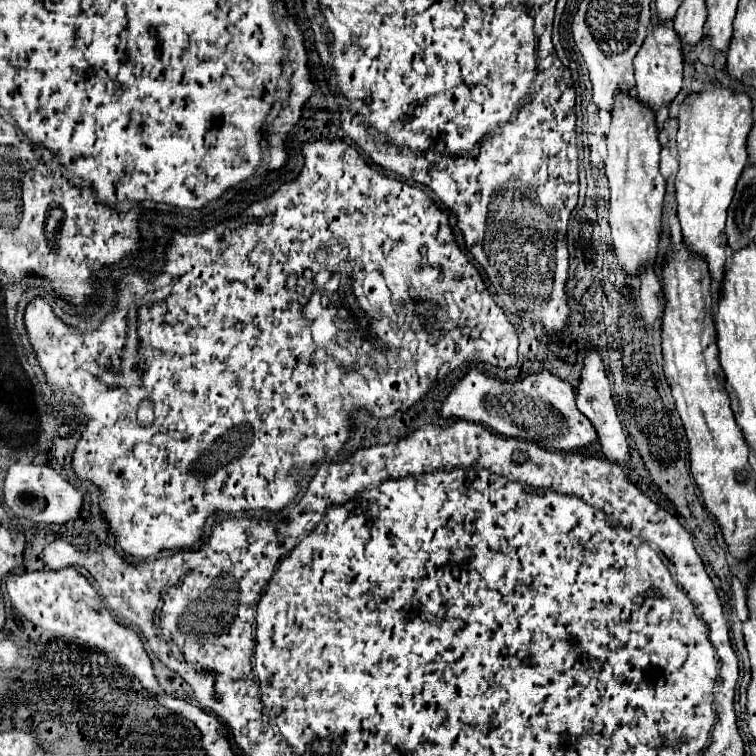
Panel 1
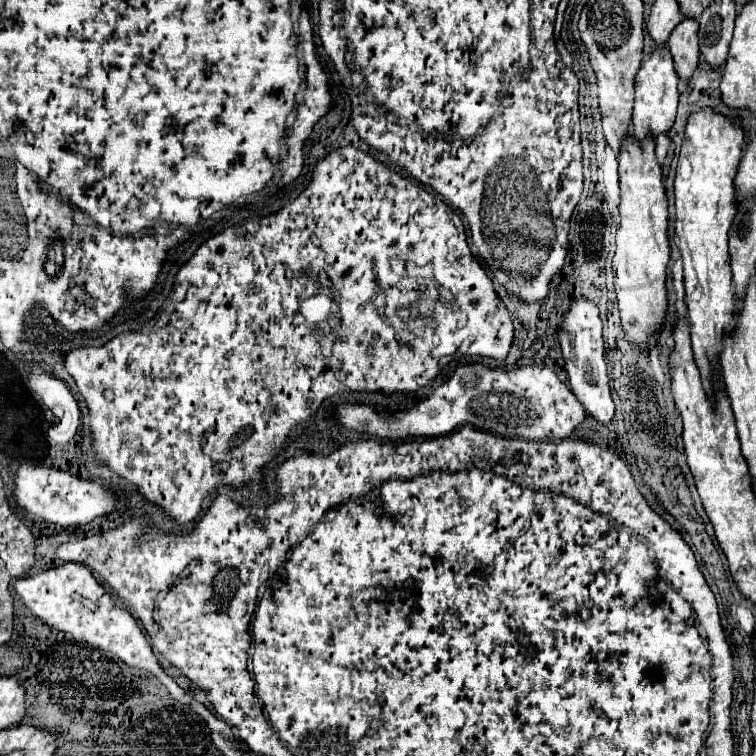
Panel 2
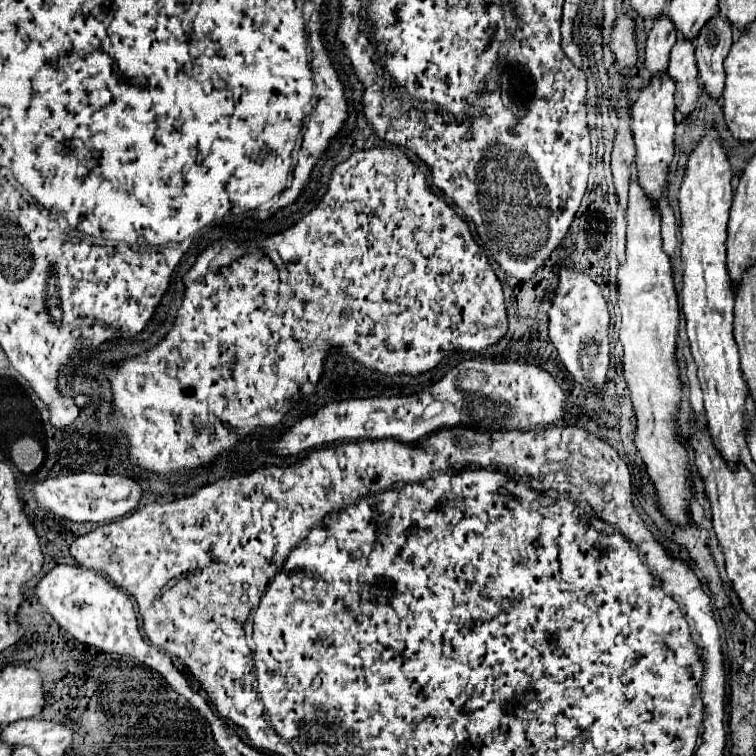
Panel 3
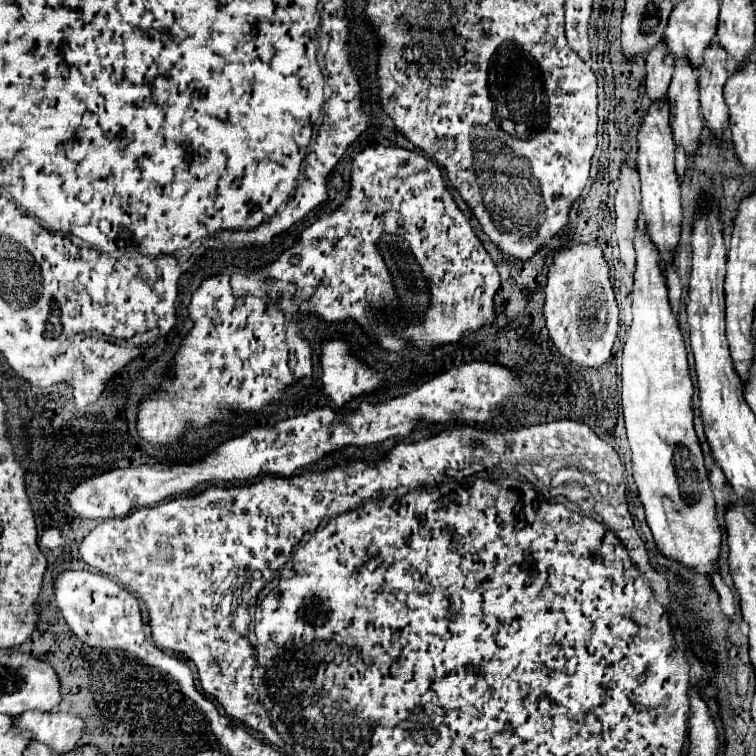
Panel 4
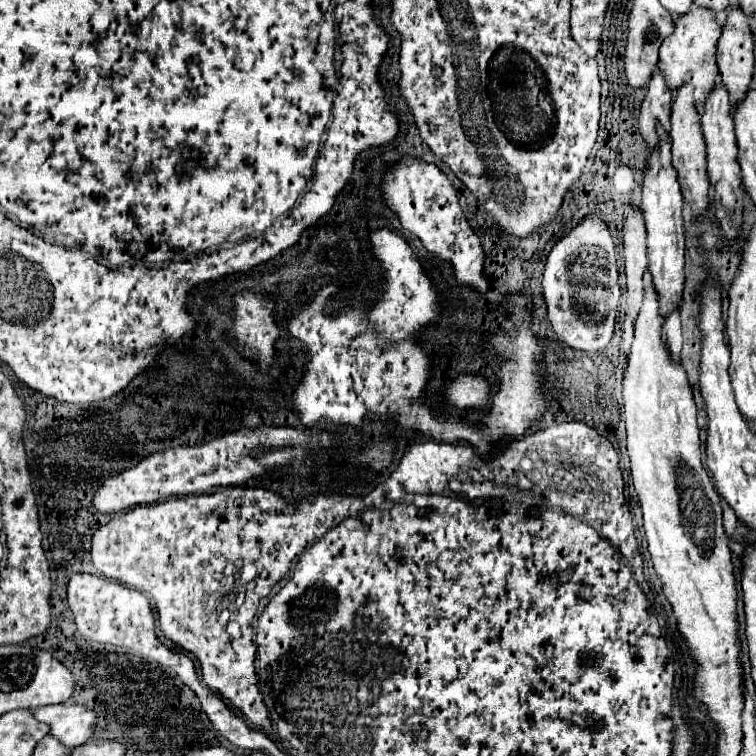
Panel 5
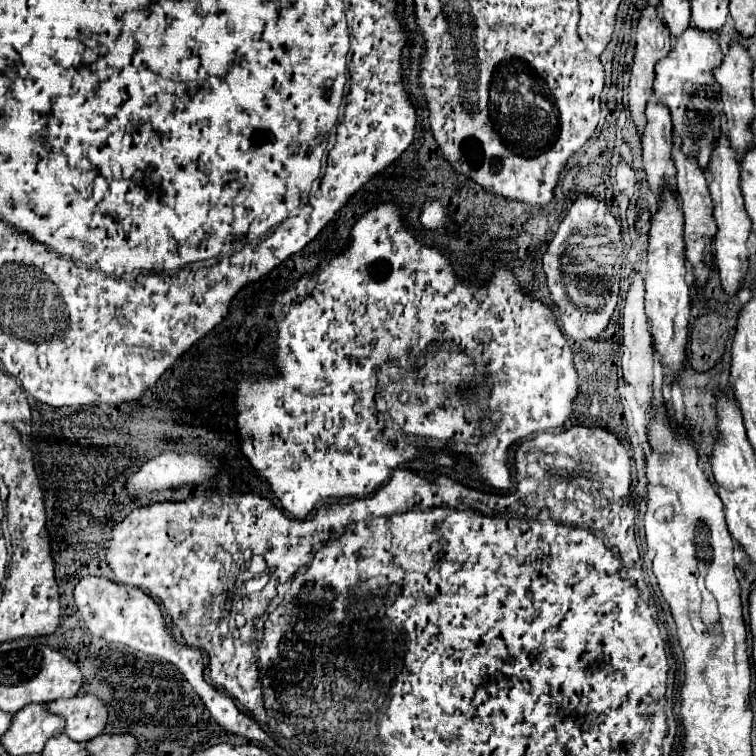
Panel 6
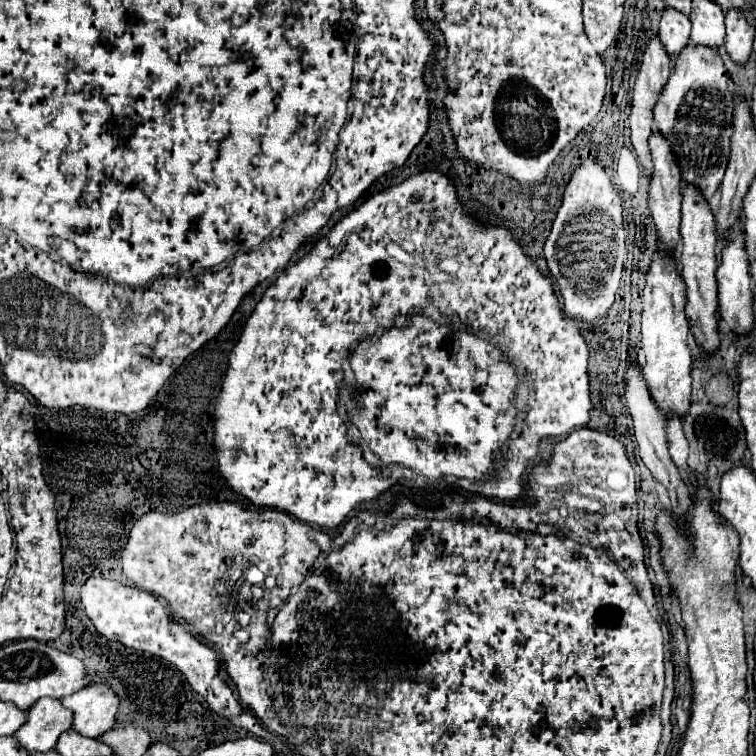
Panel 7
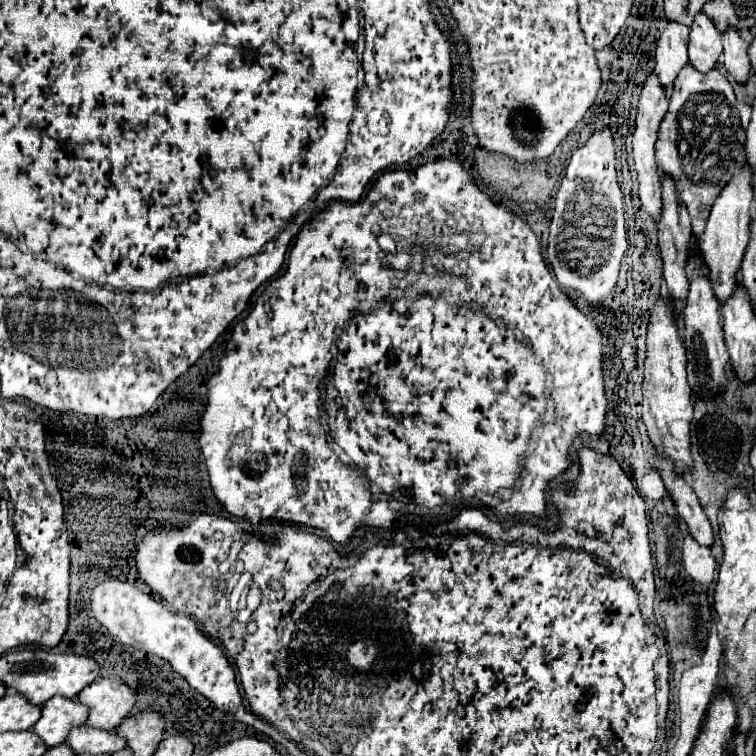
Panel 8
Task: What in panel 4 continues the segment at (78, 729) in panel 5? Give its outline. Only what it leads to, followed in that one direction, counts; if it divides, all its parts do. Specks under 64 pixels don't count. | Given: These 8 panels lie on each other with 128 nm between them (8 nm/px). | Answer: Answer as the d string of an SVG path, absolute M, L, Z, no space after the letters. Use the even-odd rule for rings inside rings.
M24 712L16 718L22 730L30 730L36 740L48 744L56 754L76 748L82 738L82 718L70 712Z

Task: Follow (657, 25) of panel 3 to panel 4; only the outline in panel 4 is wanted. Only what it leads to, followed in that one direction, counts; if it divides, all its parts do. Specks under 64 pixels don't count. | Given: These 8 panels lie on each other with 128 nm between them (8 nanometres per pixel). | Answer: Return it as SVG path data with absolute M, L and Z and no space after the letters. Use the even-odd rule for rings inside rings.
M660 42L646 56L646 94L650 102L664 100L668 96L668 86L674 72L674 62L666 52L666 44Z

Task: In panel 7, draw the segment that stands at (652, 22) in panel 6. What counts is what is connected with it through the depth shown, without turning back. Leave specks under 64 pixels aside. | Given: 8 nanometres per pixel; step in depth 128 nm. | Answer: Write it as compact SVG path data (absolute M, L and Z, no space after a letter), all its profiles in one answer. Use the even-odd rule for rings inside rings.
M654 38L644 54L644 62L640 68L640 74L636 78L634 84L634 98L632 98L632 112L630 112L630 140L632 140L632 148L638 156L638 160L642 162L642 166L646 168L648 174L652 174L652 156L650 156L650 148L648 148L648 138L654 132L654 122L652 122L652 110L654 104L658 102L658 96L662 94L662 88L666 86L666 80L670 76L670 58L666 54L666 50L662 48L660 40Z

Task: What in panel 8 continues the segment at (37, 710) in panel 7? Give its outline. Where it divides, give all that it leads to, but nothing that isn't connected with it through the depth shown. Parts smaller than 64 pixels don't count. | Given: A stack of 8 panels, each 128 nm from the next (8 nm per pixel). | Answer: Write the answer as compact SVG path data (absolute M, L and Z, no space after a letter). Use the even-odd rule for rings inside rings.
M54 696L44 704L42 716L32 730L44 740L48 748L58 746L66 742L70 728L82 726L86 722L86 716L88 710L84 704L76 700L68 700L64 696Z

